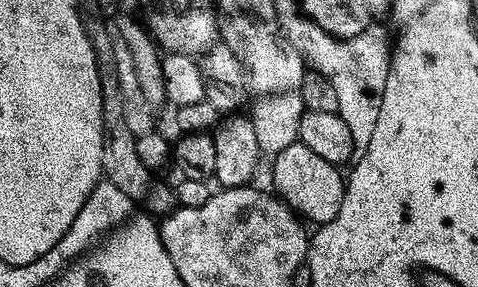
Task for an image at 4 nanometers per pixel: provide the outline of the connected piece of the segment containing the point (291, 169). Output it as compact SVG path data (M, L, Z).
M298 141L273 156L271 163L275 192L305 220L310 219L316 225L331 223L341 208L346 182L337 164L323 160Z

